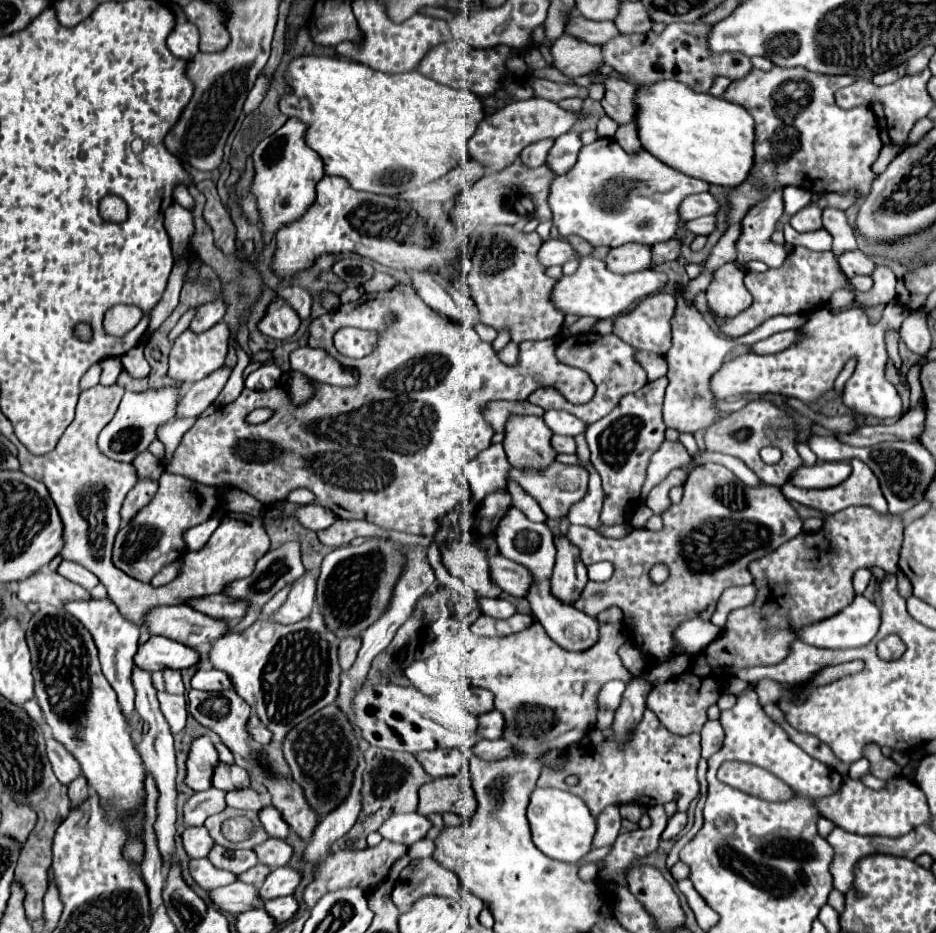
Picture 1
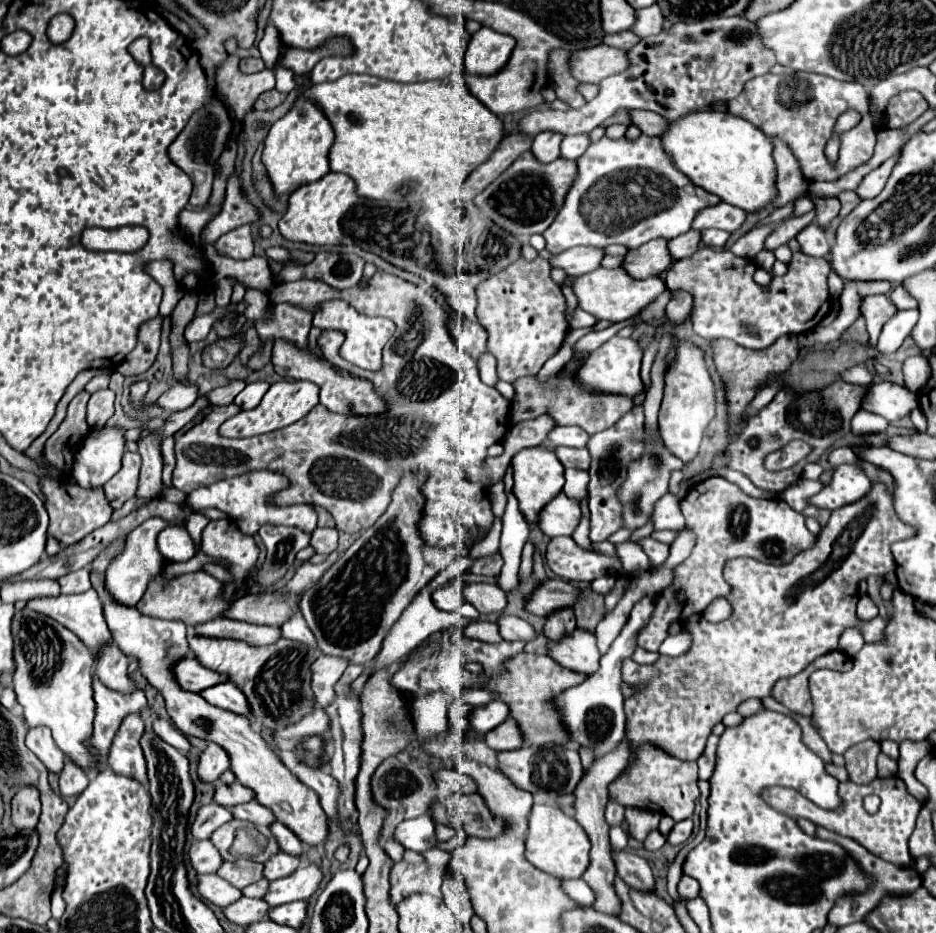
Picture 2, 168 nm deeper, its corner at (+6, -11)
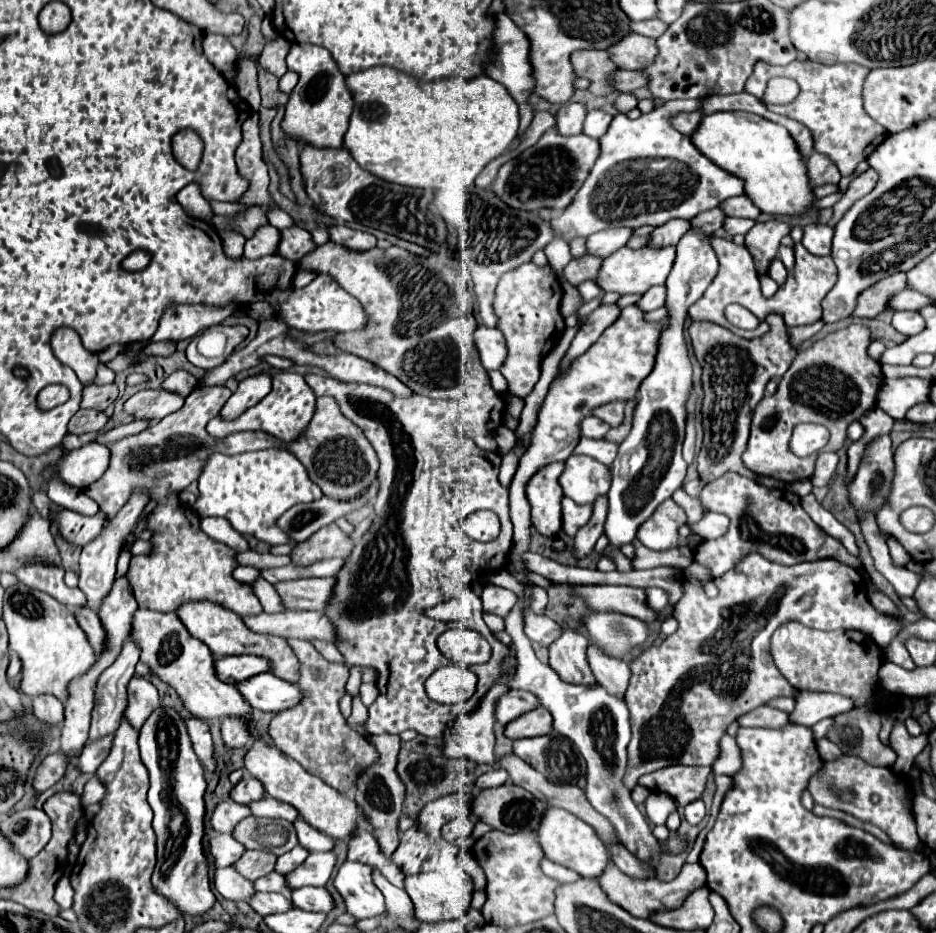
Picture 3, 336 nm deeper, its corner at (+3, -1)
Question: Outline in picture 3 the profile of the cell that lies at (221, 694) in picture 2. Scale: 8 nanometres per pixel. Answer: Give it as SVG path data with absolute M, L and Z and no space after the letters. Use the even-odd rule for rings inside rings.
M257 674L237 684L243 698L261 712L279 712L301 700L297 684L273 678L273 674Z

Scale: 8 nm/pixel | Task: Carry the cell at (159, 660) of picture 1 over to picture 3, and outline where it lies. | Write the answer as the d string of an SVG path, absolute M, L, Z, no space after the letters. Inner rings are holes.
M257 656L215 658L215 676L227 684L237 684L253 674L267 672L267 670L269 670L269 662L265 662L265 658L257 658Z

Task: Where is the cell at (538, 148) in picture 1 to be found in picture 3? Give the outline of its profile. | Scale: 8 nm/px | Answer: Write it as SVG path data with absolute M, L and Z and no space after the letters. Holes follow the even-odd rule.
M565 104L555 116L555 130L561 136L575 136L581 134L581 126L585 120L585 106L583 104Z

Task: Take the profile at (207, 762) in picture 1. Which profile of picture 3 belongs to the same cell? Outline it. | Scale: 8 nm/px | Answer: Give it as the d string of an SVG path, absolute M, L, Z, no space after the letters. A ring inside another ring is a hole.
M223 718L221 722L221 738L227 748L243 748L249 742L247 724L233 718Z

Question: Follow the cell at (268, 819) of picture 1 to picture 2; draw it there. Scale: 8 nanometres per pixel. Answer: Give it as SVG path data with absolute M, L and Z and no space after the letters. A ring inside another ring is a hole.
M280 822L272 824L272 832L274 832L274 836L276 836L276 840L278 840L280 848L282 848L282 852L292 854L292 856L302 856L306 852L306 848L300 842L300 838L290 828L286 828L284 824L280 824Z

